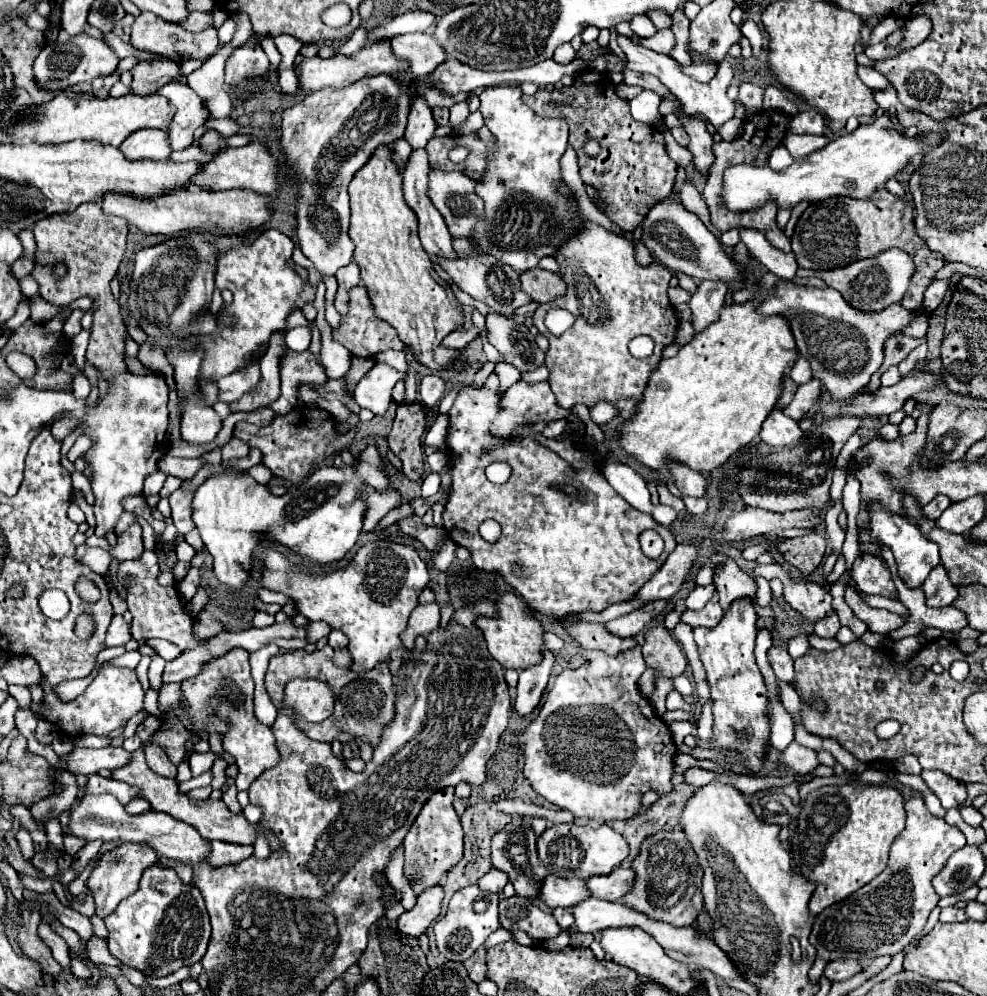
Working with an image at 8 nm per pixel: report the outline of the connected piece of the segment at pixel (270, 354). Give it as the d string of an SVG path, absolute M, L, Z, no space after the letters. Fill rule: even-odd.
M274 334L270 338L268 352L260 358L260 382L256 388L230 402L230 412L246 412L266 408L280 396L280 364L278 356L286 350L284 334Z

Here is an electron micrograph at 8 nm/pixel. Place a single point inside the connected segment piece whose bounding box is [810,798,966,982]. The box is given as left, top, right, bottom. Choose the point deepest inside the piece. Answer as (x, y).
(881, 918)

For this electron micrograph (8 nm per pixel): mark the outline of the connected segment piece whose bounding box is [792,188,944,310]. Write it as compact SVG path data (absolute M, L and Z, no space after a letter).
M885 188L875 191L870 200L830 198L818 204L810 204L808 210L800 216L792 234L792 252L796 254L798 264L812 270L842 268L862 258L874 258L890 248L900 248L914 260L916 270L900 304L906 310L918 310L922 306L926 288L936 278L936 272L944 266L944 258L938 252L926 248L926 242L914 232L914 208Z

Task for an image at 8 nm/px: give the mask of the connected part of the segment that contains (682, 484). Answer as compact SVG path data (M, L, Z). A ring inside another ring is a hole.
M672 460L666 462L670 472L676 478L676 486L682 492L682 496L694 496L694 498L702 498L706 494L706 480L702 474L686 468L684 464L674 464Z

